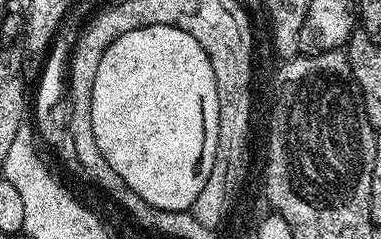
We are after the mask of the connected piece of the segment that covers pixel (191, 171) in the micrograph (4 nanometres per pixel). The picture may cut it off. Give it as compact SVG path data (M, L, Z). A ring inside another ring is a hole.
M149 25L142 31L130 31L122 35L117 41L113 41L113 45L106 49L93 84L93 93L95 94L92 105L93 137L96 138L102 156L105 157L106 161L109 161L114 172L125 181L125 185L133 193L137 193L138 197L147 201L149 205L169 211L191 209L199 191L204 188L203 155L211 155L211 147L203 147L203 123L211 123L211 91L214 88L213 65L207 63L205 49L201 49L197 45L197 41L193 41L189 37L189 33L176 31L169 25Z

